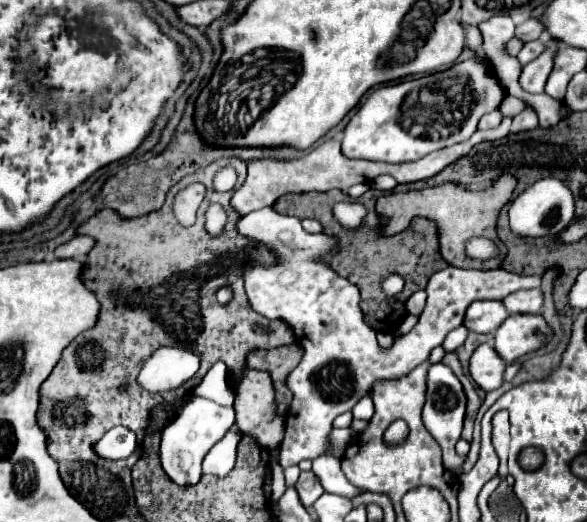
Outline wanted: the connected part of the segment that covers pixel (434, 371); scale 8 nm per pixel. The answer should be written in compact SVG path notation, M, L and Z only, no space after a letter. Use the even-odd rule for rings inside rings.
M442 362L440 364L432 364L430 370L428 370L428 398L426 398L426 408L422 412L422 420L424 424L428 426L428 430L432 432L432 436L436 438L436 442L442 446L442 452L444 452L444 466L450 470L450 468L460 468L462 460L466 457L461 457L454 452L454 444L458 442L460 438L460 432L462 432L462 426L464 426L464 416L466 416L466 394L464 394L464 388L460 384L460 380L452 374L452 370L448 370L448 366L444 366Z

